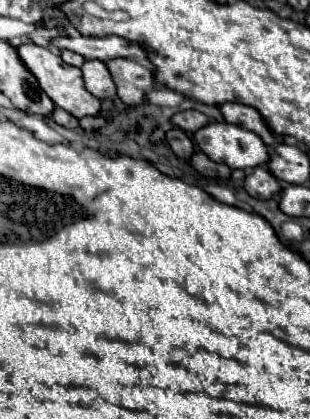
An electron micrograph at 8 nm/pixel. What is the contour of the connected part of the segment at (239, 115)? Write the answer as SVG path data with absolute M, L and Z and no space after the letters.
M223 103L223 105L219 105L219 111L227 123L233 123L243 129L251 129L253 133L259 133L259 137L263 137L263 141L267 141L267 145L275 143L273 135L265 127L257 109L253 109L249 105L241 105L241 103Z

